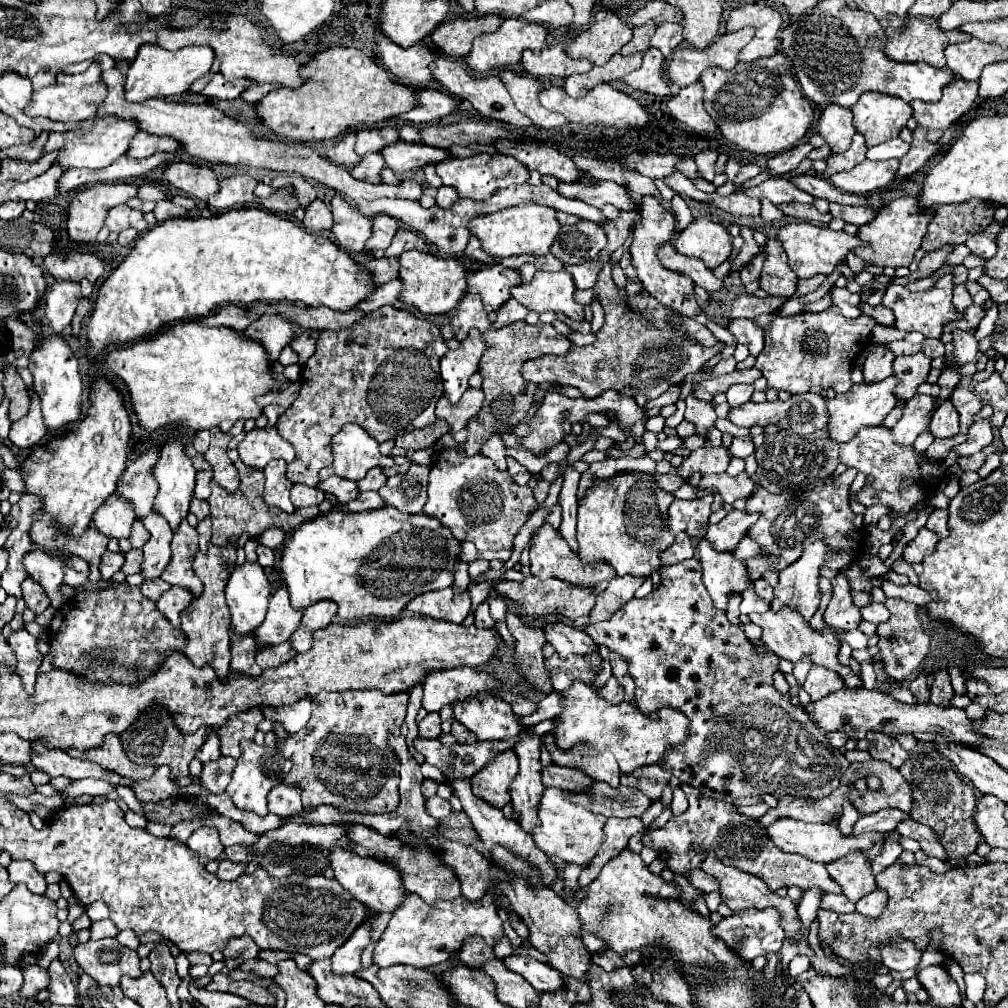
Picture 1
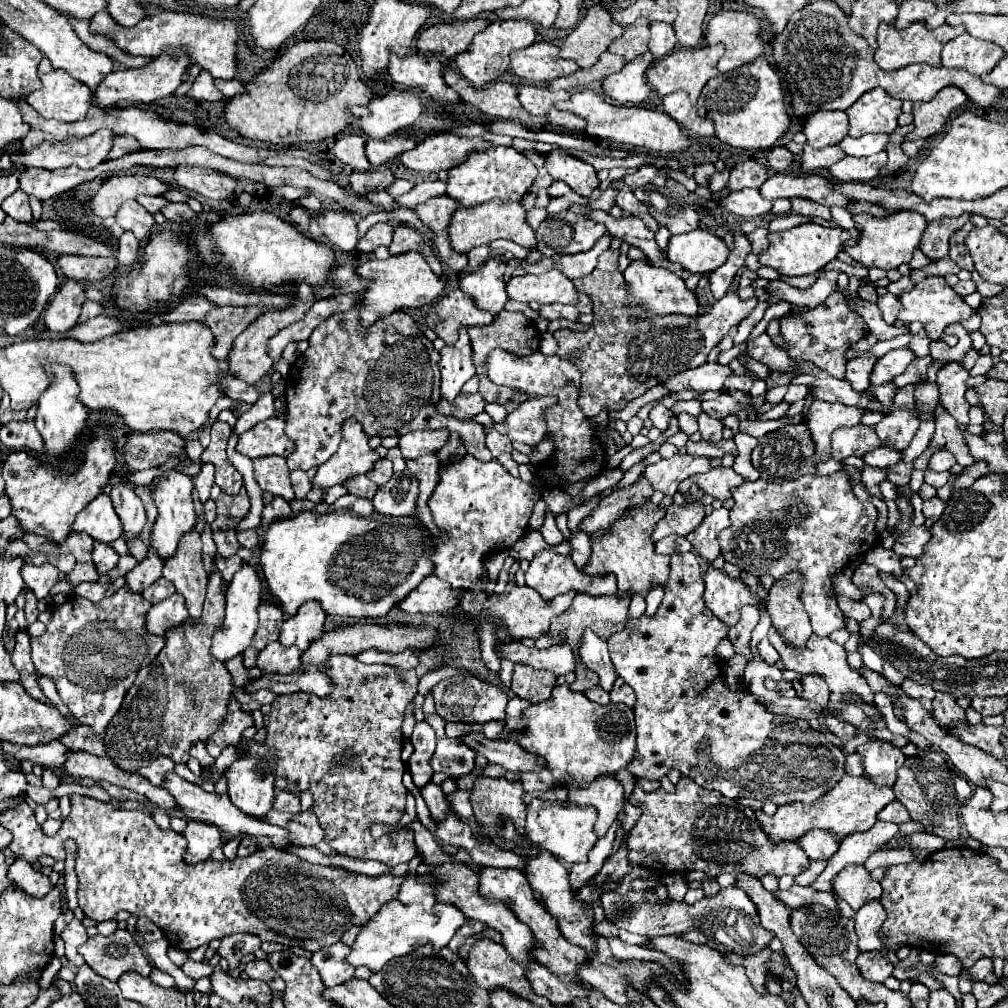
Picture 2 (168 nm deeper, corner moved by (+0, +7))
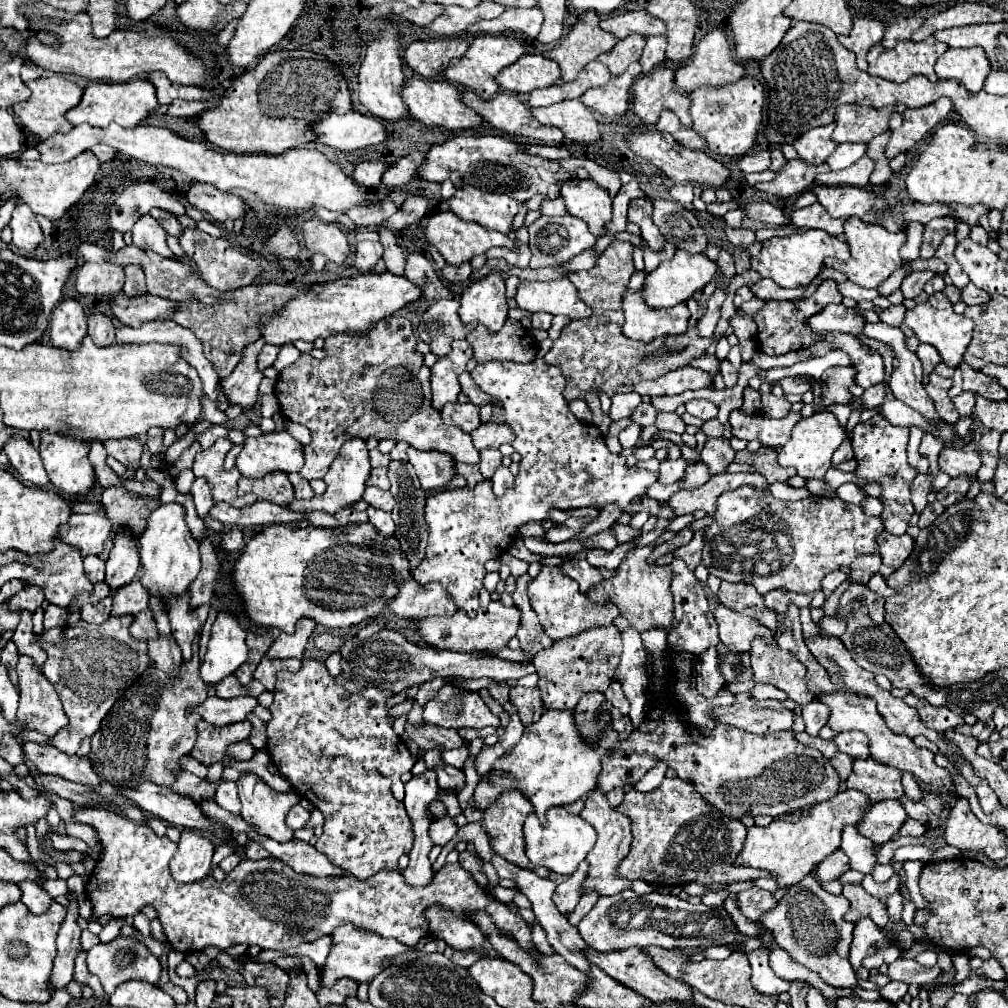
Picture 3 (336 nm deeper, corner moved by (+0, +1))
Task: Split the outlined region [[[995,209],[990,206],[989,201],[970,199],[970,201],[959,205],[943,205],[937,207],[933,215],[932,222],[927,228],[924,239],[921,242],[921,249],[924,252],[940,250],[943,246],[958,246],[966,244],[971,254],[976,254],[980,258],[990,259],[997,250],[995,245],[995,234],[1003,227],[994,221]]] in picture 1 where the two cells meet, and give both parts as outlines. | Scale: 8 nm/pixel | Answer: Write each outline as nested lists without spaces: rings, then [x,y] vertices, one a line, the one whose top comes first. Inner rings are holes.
[[[979,199],[937,207],[921,242],[921,249],[932,252],[943,246],[964,244],[970,236],[982,232],[994,221],[994,212],[989,201]]]
[[[995,221],[988,224],[986,229],[974,236],[970,236],[964,244],[969,248],[971,254],[976,254],[980,258],[990,259],[997,250],[995,245],[995,234],[998,234],[1003,226]]]

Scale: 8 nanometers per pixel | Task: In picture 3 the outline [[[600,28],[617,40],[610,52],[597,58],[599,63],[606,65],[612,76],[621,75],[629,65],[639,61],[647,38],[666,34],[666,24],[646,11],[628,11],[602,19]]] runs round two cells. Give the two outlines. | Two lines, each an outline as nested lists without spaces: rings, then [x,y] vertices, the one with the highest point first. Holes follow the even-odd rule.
[[[628,11],[600,21],[600,28],[616,37],[616,40],[630,36],[641,35],[643,38],[665,36],[666,24],[651,17],[646,11]]]
[[[630,34],[630,36],[619,39],[614,45],[614,48],[601,56],[598,56],[597,61],[606,65],[612,76],[618,76],[626,72],[626,69],[639,61],[644,50],[647,38],[641,35]]]

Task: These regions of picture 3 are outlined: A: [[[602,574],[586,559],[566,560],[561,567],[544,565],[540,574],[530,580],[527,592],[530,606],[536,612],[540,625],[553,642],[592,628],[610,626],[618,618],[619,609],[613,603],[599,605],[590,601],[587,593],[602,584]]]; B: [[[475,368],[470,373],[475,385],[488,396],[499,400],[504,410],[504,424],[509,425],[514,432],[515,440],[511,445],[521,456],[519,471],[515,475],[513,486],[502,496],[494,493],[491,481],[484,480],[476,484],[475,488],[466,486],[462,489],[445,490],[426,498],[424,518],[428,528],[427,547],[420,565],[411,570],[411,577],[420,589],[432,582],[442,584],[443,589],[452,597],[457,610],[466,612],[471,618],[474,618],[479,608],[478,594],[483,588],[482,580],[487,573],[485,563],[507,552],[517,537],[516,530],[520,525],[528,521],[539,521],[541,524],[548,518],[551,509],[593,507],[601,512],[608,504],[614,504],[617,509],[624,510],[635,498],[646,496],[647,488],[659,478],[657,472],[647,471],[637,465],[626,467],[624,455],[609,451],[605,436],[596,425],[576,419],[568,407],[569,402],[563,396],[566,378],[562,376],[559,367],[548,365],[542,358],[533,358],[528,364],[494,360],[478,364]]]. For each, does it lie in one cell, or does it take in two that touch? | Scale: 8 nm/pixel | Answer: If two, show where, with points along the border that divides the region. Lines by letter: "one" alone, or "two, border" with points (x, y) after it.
A: two, border (561, 567), (560, 569), (578, 585), (579, 590), (586, 596)
B: one

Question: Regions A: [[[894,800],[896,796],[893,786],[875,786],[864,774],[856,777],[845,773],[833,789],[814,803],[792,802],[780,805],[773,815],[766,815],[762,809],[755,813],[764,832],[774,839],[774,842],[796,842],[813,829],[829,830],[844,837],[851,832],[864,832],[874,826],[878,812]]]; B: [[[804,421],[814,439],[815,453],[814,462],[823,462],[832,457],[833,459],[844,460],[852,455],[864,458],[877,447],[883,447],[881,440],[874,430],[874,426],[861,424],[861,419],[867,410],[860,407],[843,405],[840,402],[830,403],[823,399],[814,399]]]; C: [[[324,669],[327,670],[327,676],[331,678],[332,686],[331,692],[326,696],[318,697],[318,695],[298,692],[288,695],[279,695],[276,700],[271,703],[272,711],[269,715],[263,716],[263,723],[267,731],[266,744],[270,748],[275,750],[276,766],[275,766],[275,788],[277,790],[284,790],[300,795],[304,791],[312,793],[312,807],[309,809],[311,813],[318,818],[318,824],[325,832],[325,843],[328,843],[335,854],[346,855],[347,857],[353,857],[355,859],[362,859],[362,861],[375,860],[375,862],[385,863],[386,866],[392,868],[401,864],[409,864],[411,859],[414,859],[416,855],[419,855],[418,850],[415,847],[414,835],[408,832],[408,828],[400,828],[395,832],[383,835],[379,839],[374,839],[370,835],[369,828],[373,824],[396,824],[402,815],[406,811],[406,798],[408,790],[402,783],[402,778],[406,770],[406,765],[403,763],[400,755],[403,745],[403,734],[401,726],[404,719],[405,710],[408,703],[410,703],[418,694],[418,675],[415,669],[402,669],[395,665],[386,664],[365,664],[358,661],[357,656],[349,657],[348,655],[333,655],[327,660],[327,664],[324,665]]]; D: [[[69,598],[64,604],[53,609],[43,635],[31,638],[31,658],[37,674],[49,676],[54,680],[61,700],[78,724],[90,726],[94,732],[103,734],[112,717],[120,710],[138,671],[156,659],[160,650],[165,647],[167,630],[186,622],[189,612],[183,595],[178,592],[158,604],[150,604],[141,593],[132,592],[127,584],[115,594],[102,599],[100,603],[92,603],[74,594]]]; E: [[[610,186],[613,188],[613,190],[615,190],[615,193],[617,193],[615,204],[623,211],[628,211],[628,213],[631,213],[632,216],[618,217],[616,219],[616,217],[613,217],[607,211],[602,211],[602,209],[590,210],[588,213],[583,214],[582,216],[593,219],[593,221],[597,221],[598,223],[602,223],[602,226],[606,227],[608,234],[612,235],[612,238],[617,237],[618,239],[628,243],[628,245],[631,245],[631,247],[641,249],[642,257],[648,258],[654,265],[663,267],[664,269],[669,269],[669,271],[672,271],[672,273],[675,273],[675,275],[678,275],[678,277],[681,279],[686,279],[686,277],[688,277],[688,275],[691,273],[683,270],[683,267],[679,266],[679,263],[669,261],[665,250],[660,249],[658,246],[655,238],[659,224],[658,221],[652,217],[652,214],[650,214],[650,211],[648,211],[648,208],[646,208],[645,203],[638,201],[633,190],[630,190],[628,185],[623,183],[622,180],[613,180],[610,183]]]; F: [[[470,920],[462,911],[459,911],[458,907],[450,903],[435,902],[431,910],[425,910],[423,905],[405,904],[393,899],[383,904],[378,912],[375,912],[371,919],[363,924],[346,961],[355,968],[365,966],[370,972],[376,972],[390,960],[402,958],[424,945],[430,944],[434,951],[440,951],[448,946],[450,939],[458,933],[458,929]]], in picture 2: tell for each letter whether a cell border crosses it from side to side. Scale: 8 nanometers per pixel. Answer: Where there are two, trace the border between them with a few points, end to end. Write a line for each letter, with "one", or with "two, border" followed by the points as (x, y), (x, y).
A: one
B: two, border (861, 424), (851, 427), (839, 427), (832, 434), (830, 442), (831, 456)
C: one
D: two, border (152, 604), (145, 614), (145, 628), (151, 633), (164, 636)
E: two, border (632, 216), (637, 216), (655, 232)
F: one

